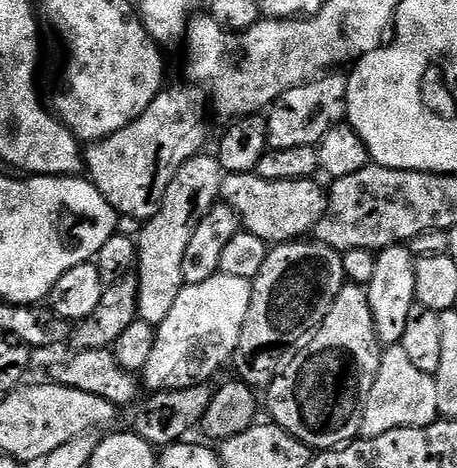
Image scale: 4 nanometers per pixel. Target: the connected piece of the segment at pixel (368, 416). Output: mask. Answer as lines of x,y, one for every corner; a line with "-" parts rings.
400,344
388,346
381,354
379,375
375,375
371,395
367,395
367,403
363,407
363,419
359,423
360,436
368,439
387,435
387,431
414,429
433,424
439,417
436,382
434,374
419,371
419,367
412,365
411,358
404,353

